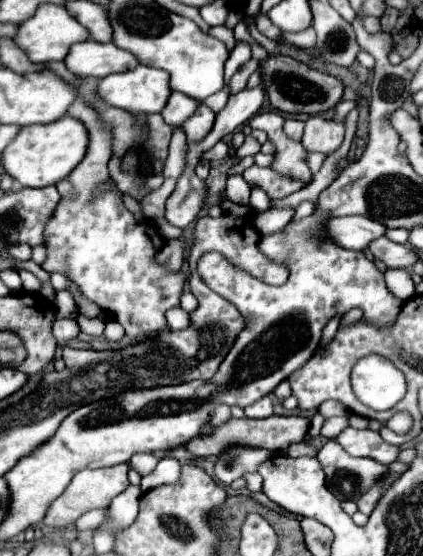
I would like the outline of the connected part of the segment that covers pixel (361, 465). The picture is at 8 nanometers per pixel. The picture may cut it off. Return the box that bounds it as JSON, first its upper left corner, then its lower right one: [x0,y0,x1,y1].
[316,441,388,501]

